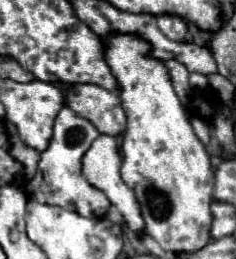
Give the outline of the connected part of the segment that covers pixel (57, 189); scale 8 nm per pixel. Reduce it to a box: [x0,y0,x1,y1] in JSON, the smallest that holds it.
[24,106,110,218]

